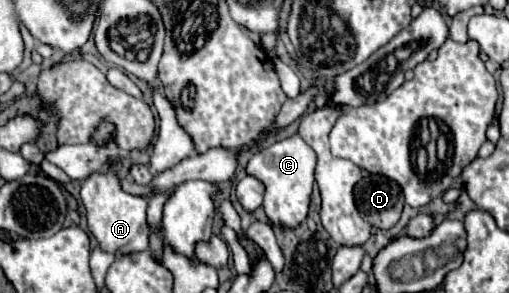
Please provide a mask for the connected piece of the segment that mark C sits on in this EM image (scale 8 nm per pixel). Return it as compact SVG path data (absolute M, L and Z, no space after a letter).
M299 135L275 141L273 145L267 145L253 153L245 171L261 179L267 187L263 209L271 225L279 225L281 229L295 229L307 217L315 159L315 151Z

